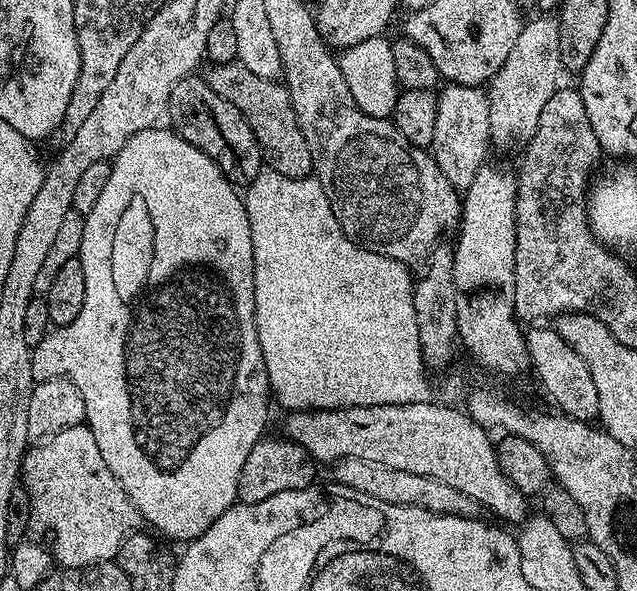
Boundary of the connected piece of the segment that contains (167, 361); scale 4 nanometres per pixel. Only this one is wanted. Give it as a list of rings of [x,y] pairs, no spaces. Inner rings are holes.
[[[163,129],[142,130],[140,134],[129,139],[125,148],[121,148],[121,152],[115,155],[111,162],[111,179],[105,183],[105,192],[101,192],[97,204],[93,204],[93,212],[89,212],[83,219],[83,239],[78,260],[85,272],[85,304],[81,307],[81,313],[77,315],[77,320],[73,320],[73,324],[57,326],[48,330],[47,335],[33,347],[31,367],[36,382],[43,382],[47,378],[67,378],[75,385],[85,400],[87,409],[85,422],[93,432],[93,440],[97,440],[97,448],[101,448],[101,456],[105,459],[105,464],[109,464],[109,472],[113,472],[113,476],[117,476],[121,488],[125,488],[129,500],[133,500],[133,504],[138,508],[140,519],[146,525],[148,522],[152,526],[152,528],[150,527],[152,531],[160,530],[165,537],[172,538],[173,541],[180,542],[180,544],[186,544],[195,538],[200,538],[209,528],[209,524],[213,524],[213,520],[220,518],[230,506],[236,505],[239,497],[237,480],[241,480],[241,464],[245,464],[245,456],[249,456],[249,448],[253,448],[253,444],[257,444],[260,438],[264,437],[266,430],[263,429],[267,426],[267,398],[269,402],[272,393],[269,376],[265,372],[265,360],[261,356],[261,344],[257,340],[255,297],[253,296],[253,272],[255,271],[253,268],[253,236],[249,232],[249,216],[245,212],[245,204],[240,191],[232,186],[230,180],[221,172],[221,168],[217,168],[213,159],[205,156],[205,152],[201,152],[193,144],[186,142],[181,135],[175,133],[174,129]]]

